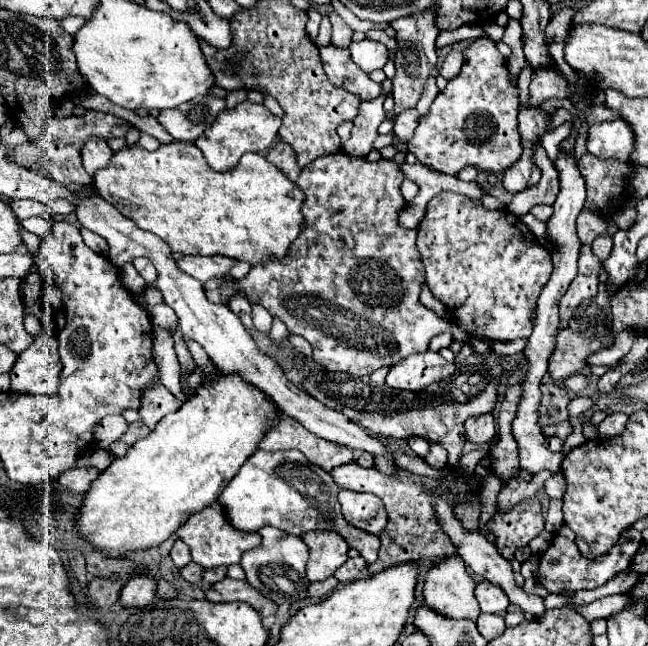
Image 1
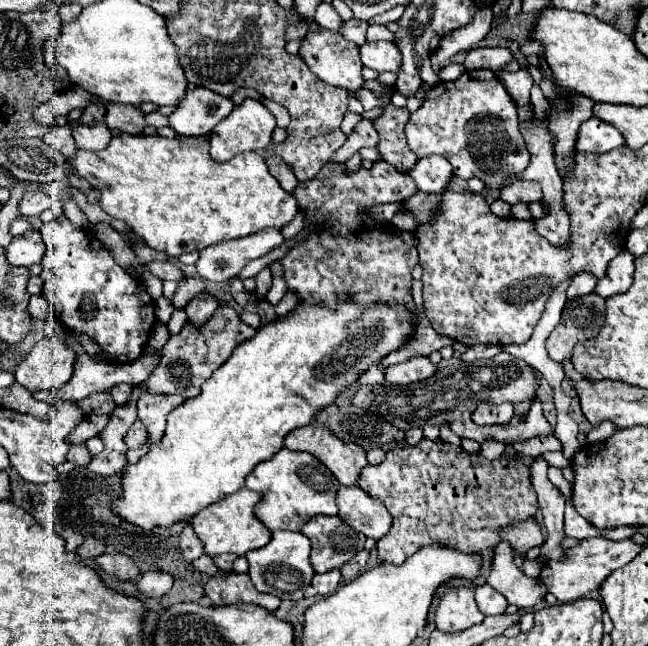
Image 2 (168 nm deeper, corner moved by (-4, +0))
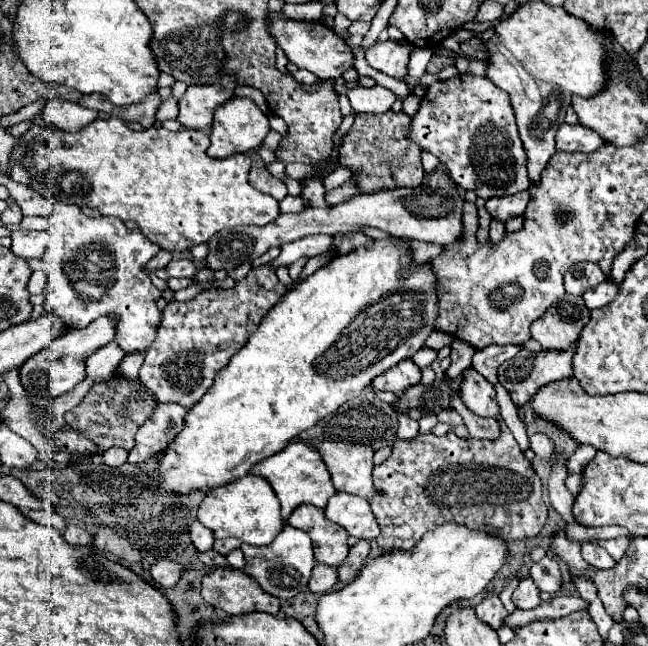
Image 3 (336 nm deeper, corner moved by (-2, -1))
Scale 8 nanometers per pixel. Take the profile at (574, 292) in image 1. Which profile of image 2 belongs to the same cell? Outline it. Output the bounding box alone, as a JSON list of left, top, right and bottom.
[567,274,597,300]

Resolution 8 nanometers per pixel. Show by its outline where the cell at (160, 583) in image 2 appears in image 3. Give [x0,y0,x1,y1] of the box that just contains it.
[151,559,183,589]

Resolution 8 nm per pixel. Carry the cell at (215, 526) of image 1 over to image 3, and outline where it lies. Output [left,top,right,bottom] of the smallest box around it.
[197,473,283,545]

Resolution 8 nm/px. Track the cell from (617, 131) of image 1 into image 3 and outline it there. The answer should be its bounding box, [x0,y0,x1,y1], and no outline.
[555,123,605,153]

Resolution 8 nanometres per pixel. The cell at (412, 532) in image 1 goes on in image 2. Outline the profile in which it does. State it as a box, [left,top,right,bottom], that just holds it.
[357,438,539,566]

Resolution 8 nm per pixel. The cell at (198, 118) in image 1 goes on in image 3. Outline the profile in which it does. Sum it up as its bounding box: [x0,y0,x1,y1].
[179,75,237,129]

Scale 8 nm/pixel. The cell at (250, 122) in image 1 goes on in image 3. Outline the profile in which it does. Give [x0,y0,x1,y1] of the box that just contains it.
[207,97,269,159]

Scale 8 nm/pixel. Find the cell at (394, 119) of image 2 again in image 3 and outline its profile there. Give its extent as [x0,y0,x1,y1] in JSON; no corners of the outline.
[339,111,423,193]

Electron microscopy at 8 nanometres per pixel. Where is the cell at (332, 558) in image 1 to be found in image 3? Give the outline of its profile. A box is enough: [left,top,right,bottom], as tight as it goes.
[287,503,349,567]

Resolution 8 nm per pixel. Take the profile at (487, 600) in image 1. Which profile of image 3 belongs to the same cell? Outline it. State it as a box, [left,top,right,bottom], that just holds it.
[475,595,509,629]

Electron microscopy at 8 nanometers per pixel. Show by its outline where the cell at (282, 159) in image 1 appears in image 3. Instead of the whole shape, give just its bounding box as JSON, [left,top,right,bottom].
[249,167,287,201]

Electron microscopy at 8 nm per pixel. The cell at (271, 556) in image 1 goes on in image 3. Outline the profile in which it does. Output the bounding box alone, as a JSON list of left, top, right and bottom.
[241,525,315,599]

